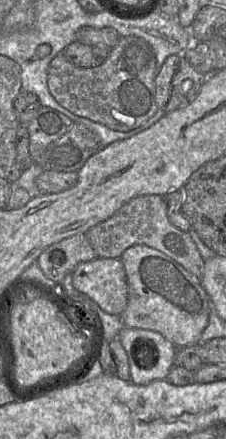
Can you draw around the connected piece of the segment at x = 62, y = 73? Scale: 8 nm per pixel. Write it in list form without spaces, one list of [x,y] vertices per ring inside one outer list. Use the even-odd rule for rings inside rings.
[[[120,36],[106,61],[96,67],[80,68],[69,62],[63,52],[57,54],[49,64],[47,84],[56,101],[75,115],[125,132],[139,127],[158,111],[155,101],[158,71],[154,50],[146,40]]]

